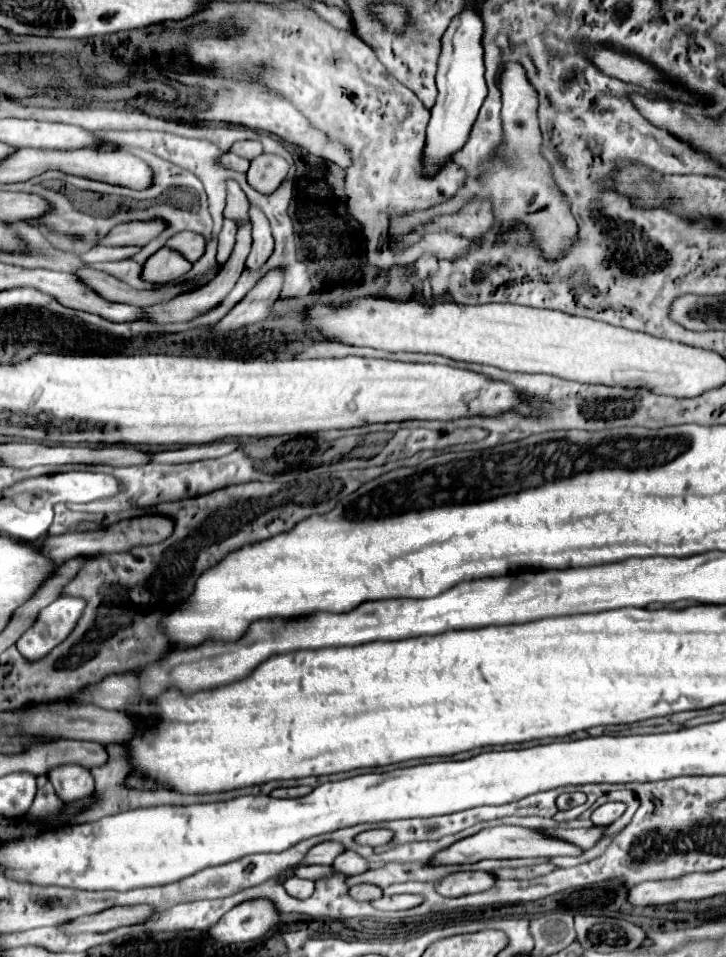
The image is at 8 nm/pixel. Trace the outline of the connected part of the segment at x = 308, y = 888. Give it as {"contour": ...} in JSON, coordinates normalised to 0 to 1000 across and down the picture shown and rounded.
{"contour":[[[399,916],[394,923],[391,923],[391,929],[397,935],[408,937],[408,939],[421,939],[430,935],[433,931],[433,921],[424,921],[424,918],[413,918],[413,916]]]}

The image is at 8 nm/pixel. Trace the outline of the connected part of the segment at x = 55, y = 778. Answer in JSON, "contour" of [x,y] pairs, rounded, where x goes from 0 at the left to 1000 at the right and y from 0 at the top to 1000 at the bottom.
{"contour":[[[77,801],[66,808],[66,812],[85,839],[102,839],[129,829],[129,814],[118,801]]]}

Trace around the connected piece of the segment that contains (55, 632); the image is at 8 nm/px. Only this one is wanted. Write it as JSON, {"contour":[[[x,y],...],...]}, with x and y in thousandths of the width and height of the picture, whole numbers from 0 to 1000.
{"contour":[[[83,622],[72,632],[52,641],[47,653],[25,668],[25,680],[39,689],[50,691],[83,674],[107,653],[116,641],[118,628],[113,624]]]}

